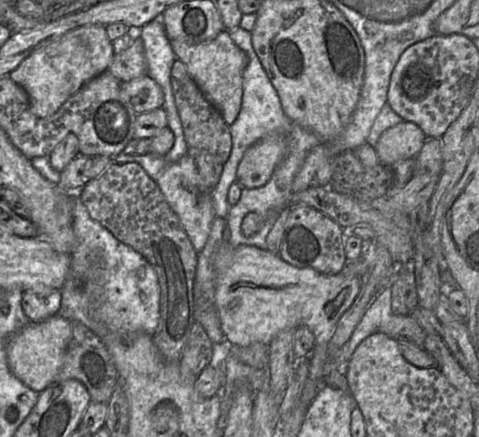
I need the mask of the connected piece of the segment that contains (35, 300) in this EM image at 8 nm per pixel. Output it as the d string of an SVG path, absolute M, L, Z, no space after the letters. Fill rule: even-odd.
M60 289L50 292L24 291L21 305L25 316L31 322L38 322L58 314L62 294Z

